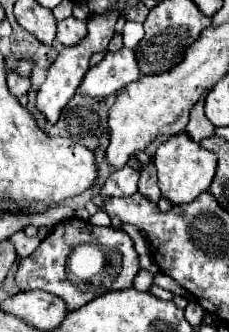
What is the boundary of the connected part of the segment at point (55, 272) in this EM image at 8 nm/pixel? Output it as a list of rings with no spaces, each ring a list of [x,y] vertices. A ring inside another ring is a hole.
[[[72,217],[68,221],[62,221],[58,223],[50,235],[40,243],[40,247],[26,259],[20,261],[18,265],[18,271],[16,271],[16,283],[22,291],[30,291],[30,289],[40,289],[40,291],[46,291],[46,293],[52,293],[52,295],[58,295],[60,299],[64,299],[64,303],[70,307],[70,309],[80,309],[82,305],[90,303],[94,297],[106,293],[106,291],[116,291],[116,289],[130,289],[132,287],[132,281],[136,277],[136,273],[140,271],[140,263],[138,263],[138,255],[134,251],[134,243],[132,239],[124,233],[124,231],[118,231],[114,227],[94,227],[90,223],[86,223],[84,219],[78,219],[78,217]],[[80,243],[96,243],[108,251],[118,251],[118,255],[122,257],[122,269],[116,271],[116,277],[114,279],[106,279],[108,285],[96,285],[92,291],[80,291],[76,285],[72,285],[66,277],[66,259],[68,255],[72,253],[72,249]]]

